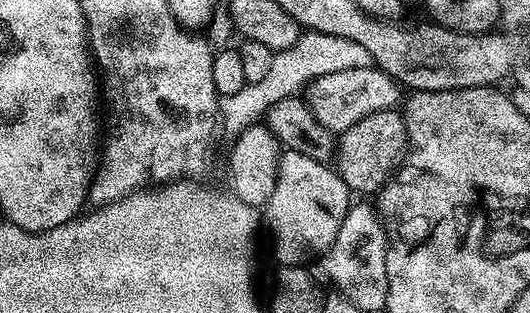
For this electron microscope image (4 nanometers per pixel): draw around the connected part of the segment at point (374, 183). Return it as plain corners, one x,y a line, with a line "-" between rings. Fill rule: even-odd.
400,111
375,113
340,133
339,155
335,160
336,171
340,172
345,179
350,193
380,193
402,163
408,142
409,136
405,133
405,117

